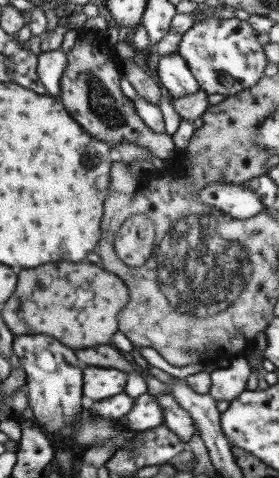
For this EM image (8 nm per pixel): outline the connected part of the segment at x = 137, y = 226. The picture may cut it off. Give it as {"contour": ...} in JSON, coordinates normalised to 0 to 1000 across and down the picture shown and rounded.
{"contour":[[[520,448],[455,456],[409,498],[409,527],[459,561],[502,561],[545,536],[559,502],[556,469]]]}

